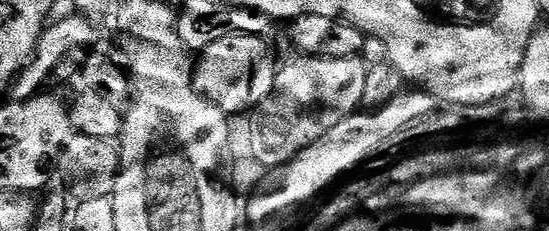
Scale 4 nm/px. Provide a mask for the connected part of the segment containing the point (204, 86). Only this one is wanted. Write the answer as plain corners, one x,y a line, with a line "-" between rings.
231,32
214,38
206,48
200,49
193,70
193,85
226,114
252,113
254,108
271,94
277,81
279,60
273,57
266,37
252,32

